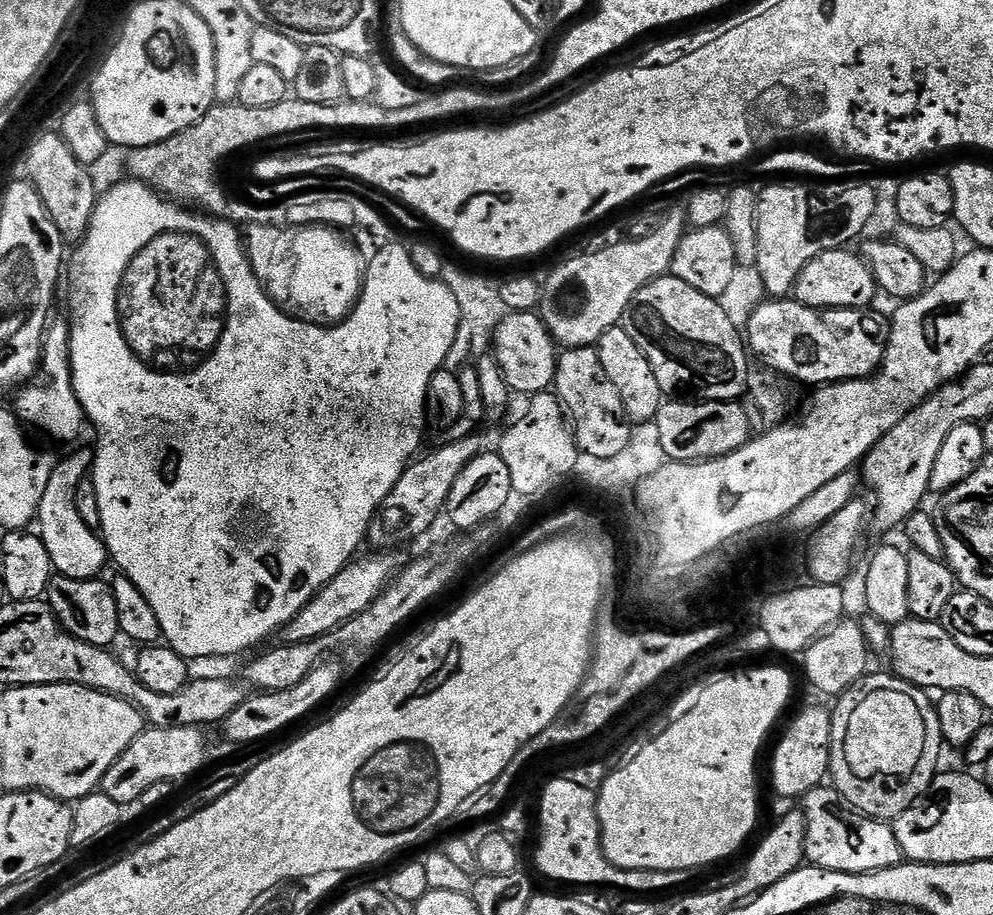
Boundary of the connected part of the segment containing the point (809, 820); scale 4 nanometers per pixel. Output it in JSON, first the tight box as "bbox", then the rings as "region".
{"bbox":[802,786,901,876],"region":[[[832,786],[810,790],[802,798],[804,813],[804,854],[809,865],[828,872],[849,872],[860,876],[864,872],[881,872],[901,863],[898,838],[894,838],[891,823],[861,816],[849,808]]]}

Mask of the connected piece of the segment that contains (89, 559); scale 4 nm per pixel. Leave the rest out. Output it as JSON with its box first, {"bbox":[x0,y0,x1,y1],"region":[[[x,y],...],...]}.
{"bbox":[37,449,108,580],"region":[[[88,449],[80,450],[64,460],[59,459],[50,476],[49,485],[42,494],[37,512],[38,534],[50,553],[53,569],[64,577],[79,580],[97,579],[108,564],[107,549],[103,539],[83,522],[77,508],[77,488],[79,482],[87,479],[92,466],[93,453]]]}

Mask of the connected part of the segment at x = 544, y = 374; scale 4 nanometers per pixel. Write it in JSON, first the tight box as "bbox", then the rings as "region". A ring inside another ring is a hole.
{"bbox":[496,311,558,393],"region":[[[535,311],[508,312],[496,328],[496,348],[501,368],[513,393],[547,393],[556,383],[558,345]]]}

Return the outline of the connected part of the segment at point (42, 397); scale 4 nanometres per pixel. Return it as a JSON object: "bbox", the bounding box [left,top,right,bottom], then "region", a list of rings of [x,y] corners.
{"bbox":[14,323,86,444],"region":[[[53,323],[44,337],[44,354],[40,357],[40,367],[31,381],[15,393],[14,411],[25,425],[33,424],[41,428],[48,436],[68,444],[76,440],[86,428],[84,407],[80,405],[80,399],[72,381],[71,356],[72,329],[67,323]]]}

